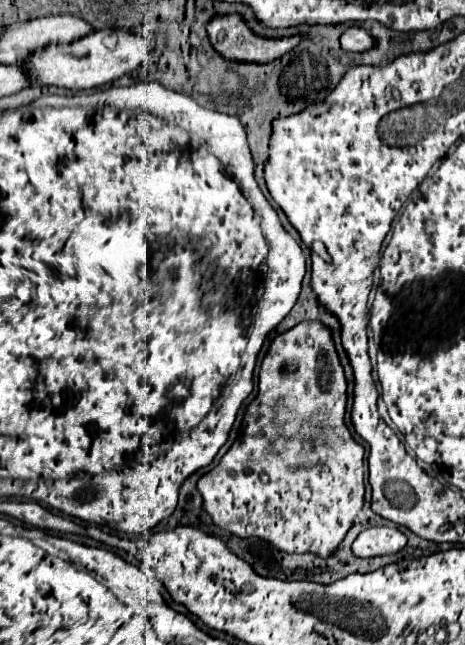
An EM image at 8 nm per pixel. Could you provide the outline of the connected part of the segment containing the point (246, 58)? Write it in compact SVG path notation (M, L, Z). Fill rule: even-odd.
M238 14L216 16L208 22L206 30L214 50L222 58L234 62L266 64L290 52L300 42L300 36L282 40L260 38L246 26L246 22Z

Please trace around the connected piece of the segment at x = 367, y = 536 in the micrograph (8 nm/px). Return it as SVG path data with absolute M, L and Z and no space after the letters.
M376 526L364 530L352 544L352 550L360 558L370 558L370 556L384 556L384 554L396 554L406 546L408 538L388 526Z

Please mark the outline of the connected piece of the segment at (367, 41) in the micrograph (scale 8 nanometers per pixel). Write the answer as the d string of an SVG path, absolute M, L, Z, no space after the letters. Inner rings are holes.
M352 26L342 34L340 44L346 52L366 52L374 46L374 40L366 30L362 30L358 26Z

